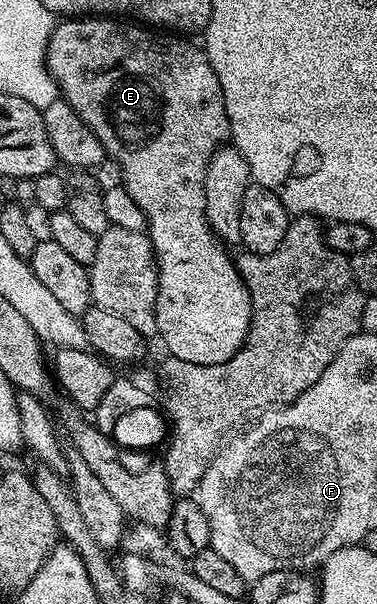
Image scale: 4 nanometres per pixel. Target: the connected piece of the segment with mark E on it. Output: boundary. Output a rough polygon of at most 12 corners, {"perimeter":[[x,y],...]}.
{"perimeter":[[64,18],[59,95],[122,170],[167,355],[221,364],[252,303],[206,218],[229,139],[199,47]]}

